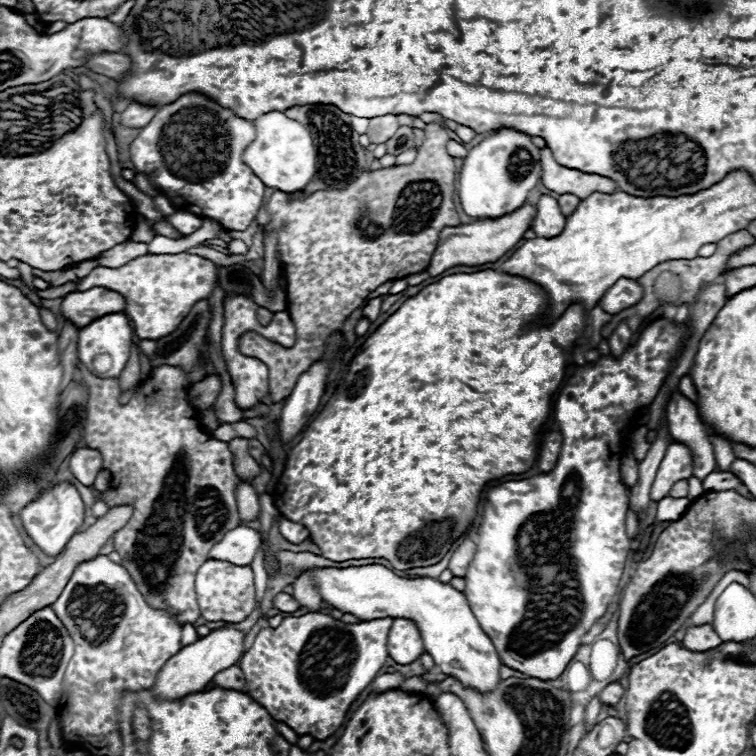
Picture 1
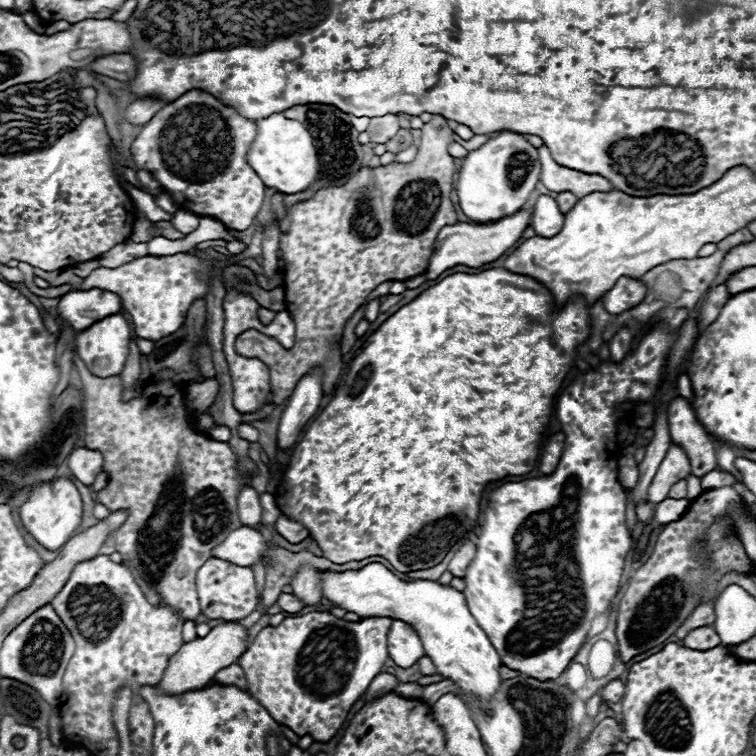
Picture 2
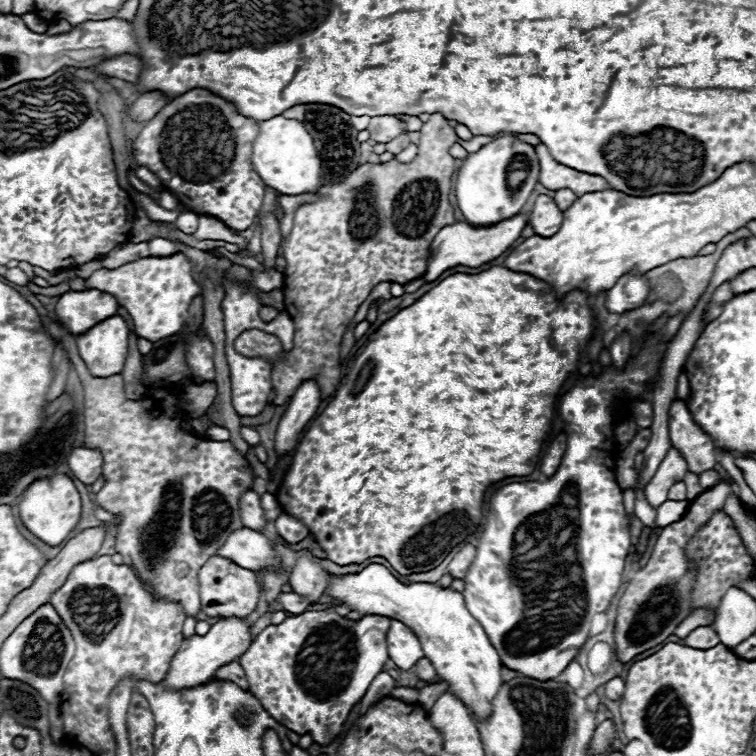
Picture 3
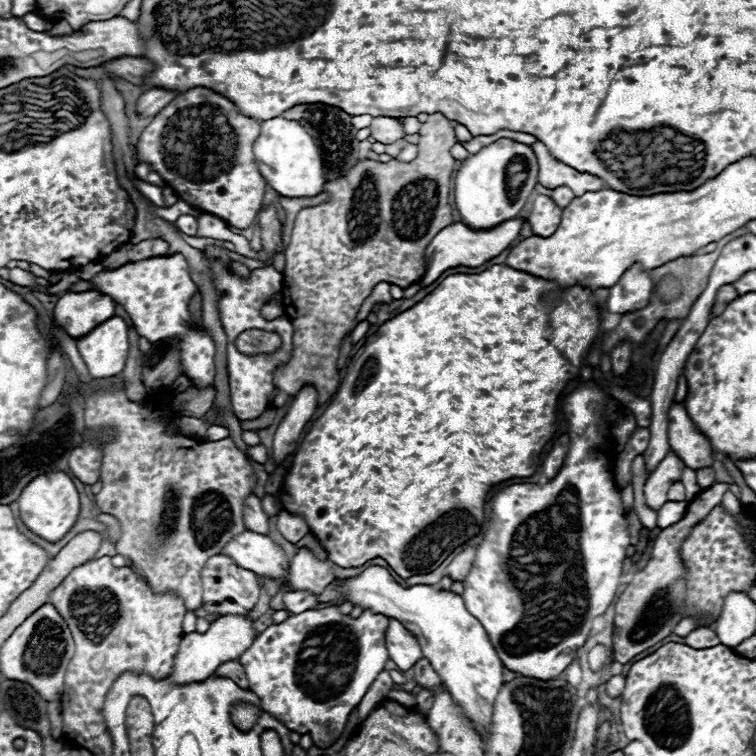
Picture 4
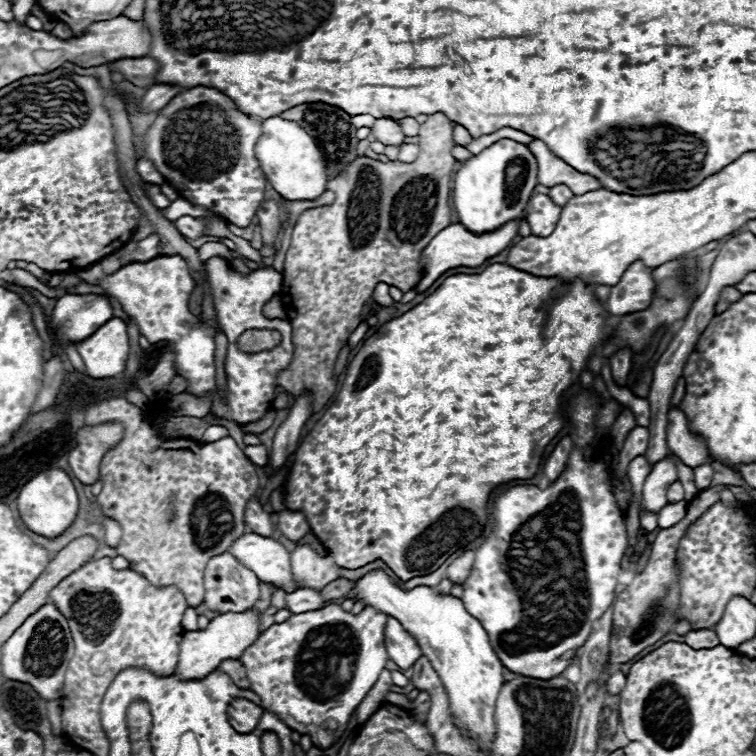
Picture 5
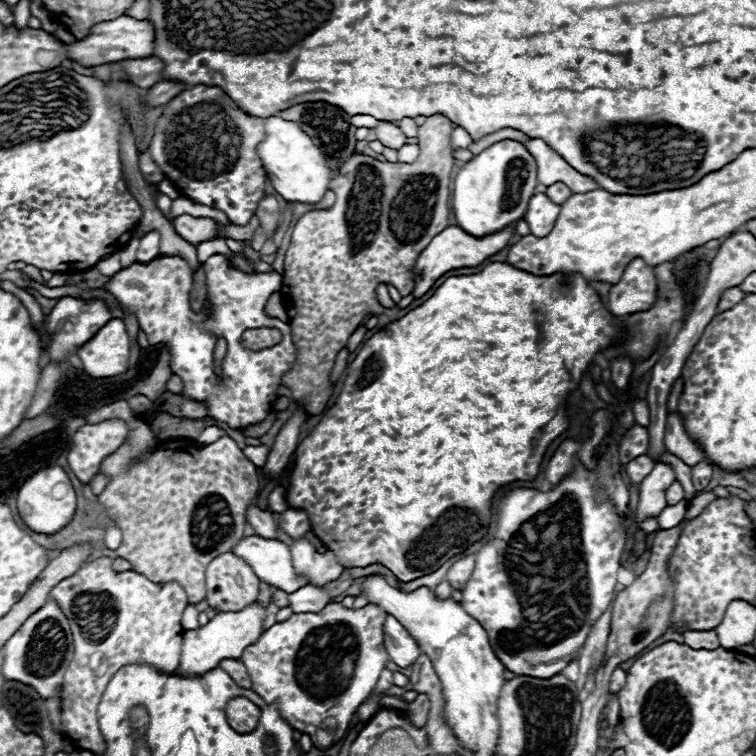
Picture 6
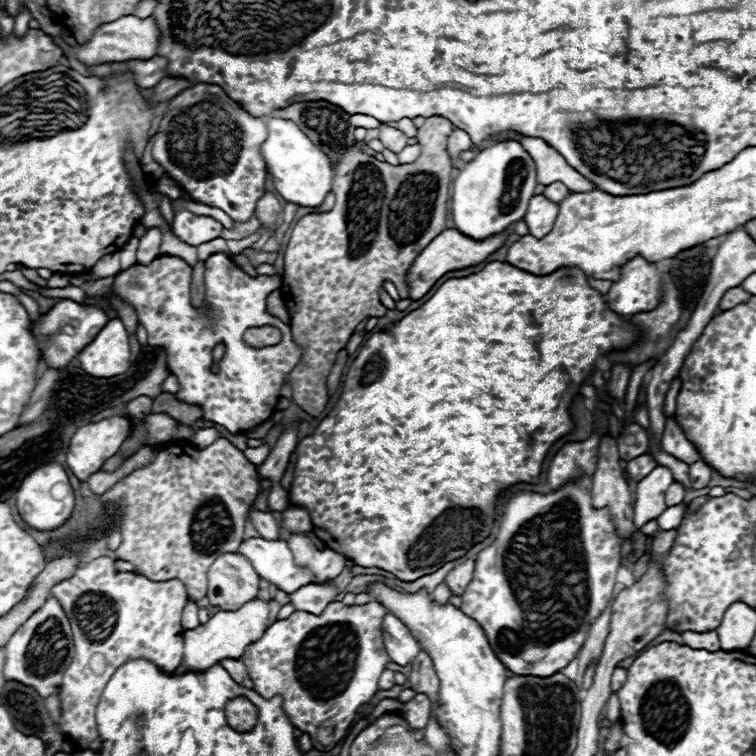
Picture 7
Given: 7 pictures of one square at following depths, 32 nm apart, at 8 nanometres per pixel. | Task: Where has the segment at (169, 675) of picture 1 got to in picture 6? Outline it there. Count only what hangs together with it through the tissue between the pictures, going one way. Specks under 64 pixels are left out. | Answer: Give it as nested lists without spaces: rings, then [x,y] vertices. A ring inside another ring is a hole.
[[[258,602],[248,604],[240,612],[218,612],[206,626],[200,626],[196,630],[186,630],[184,632],[184,642],[182,642],[182,658],[180,658],[180,676],[200,676],[212,670],[214,666],[220,664],[224,658],[234,658],[238,660],[244,652],[246,646],[256,642],[264,628],[264,618],[266,618],[266,608],[260,606]]]

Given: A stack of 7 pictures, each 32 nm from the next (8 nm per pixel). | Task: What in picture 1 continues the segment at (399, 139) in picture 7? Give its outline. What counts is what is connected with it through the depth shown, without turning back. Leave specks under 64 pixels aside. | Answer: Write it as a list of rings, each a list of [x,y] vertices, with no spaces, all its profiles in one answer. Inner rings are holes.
[[[386,114],[386,116],[376,116],[376,118],[370,118],[370,126],[368,126],[368,136],[370,136],[370,142],[374,144],[382,144],[386,140],[390,140],[396,130],[400,128],[398,124],[398,116],[394,114]]]

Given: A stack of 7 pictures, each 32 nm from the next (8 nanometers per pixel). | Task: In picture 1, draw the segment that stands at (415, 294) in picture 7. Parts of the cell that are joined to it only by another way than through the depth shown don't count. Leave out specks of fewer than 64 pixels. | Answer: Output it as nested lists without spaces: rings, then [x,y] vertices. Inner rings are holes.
[[[524,204],[520,210],[514,210],[512,214],[500,216],[500,218],[488,218],[488,220],[476,220],[472,224],[458,224],[458,226],[446,226],[440,236],[436,250],[428,264],[428,274],[438,276],[444,270],[464,264],[464,266],[480,266],[486,262],[494,262],[500,256],[504,256],[510,248],[516,246],[516,242],[524,236],[524,232],[530,228],[532,218],[536,216],[536,208]]]

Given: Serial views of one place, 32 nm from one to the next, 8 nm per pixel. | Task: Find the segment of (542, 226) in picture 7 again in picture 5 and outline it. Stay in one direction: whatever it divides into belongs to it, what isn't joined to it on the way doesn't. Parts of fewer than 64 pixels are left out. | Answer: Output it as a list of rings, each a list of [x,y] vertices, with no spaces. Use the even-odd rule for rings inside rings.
[[[536,194],[530,200],[530,210],[524,216],[524,220],[530,224],[530,230],[534,236],[548,236],[552,234],[558,218],[560,218],[560,206],[554,204],[546,194]]]

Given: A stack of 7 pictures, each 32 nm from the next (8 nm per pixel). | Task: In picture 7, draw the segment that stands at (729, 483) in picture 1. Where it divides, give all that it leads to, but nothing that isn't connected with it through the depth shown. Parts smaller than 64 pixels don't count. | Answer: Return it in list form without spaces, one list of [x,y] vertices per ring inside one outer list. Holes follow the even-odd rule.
[[[700,460],[700,462],[690,464],[690,484],[692,484],[692,488],[700,490],[700,488],[708,486],[710,476],[712,476],[712,468],[706,462]]]

